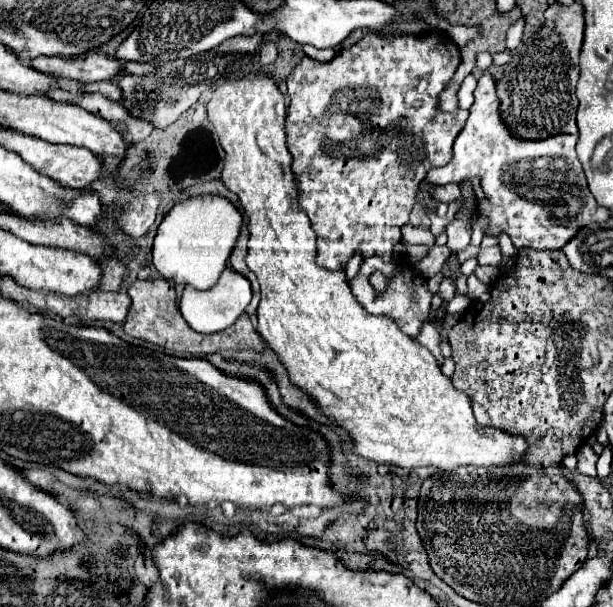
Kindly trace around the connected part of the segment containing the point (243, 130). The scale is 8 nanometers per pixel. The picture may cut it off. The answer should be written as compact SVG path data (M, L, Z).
M263 72L227 82L213 92L207 102L207 114L225 150L221 180L239 196L249 218L247 266L261 284L257 332L279 354L289 370L291 382L311 394L317 406L351 434L355 442L353 452L379 464L393 464L399 468L427 466L441 472L453 472L459 466L491 470L523 462L529 448L523 436L493 426L481 426L473 416L471 398L453 388L451 378L441 372L437 360L425 346L403 334L391 318L369 314L351 294L345 272L329 272L315 264L317 236L311 230L307 214L303 214L297 204L297 186L291 172L293 156L287 150L285 138L287 110L275 82Z

